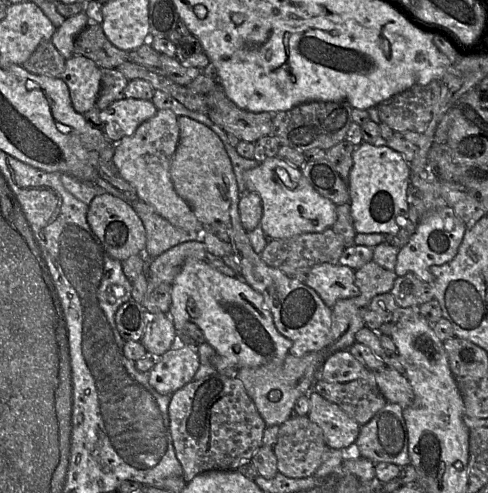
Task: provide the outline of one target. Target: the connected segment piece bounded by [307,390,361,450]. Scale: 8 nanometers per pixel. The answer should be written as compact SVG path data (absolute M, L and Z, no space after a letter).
M316 391L308 394L310 410L307 417L322 430L328 447L347 450L359 435L361 425L338 405L324 399Z

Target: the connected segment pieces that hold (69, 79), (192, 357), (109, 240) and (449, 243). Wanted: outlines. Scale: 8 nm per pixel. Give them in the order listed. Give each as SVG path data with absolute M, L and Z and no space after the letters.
M73 55L66 60L61 79L67 85L74 110L84 114L94 106L101 89L101 68L91 59Z
M175 344L149 371L149 383L158 393L172 395L194 380L199 365L199 353L195 347Z
M108 193L99 194L88 206L87 222L112 258L123 262L133 255L144 254L146 231L141 219L128 202Z
M442 204L433 210L426 211L408 243L399 250L393 272L397 276L414 274L424 282L433 283L434 277L430 272L430 268L446 264L454 259L466 228L467 225L463 223L450 206Z

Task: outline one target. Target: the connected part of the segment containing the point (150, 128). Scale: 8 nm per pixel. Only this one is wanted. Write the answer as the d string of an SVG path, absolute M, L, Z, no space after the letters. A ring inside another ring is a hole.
M158 110L152 118L143 122L132 135L122 138L115 144L113 160L121 176L136 190L139 200L153 207L157 214L173 226L184 230L202 232L203 225L198 221L188 203L176 193L170 176L172 158L179 143L177 117L171 110Z

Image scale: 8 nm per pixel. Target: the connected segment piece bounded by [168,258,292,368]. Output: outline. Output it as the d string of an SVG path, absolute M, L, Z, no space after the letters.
M187 259L171 284L171 306L168 312L177 333L185 323L196 324L214 351L238 368L280 365L292 347L292 341L275 327L263 297L240 277L226 276L214 269L208 260Z

